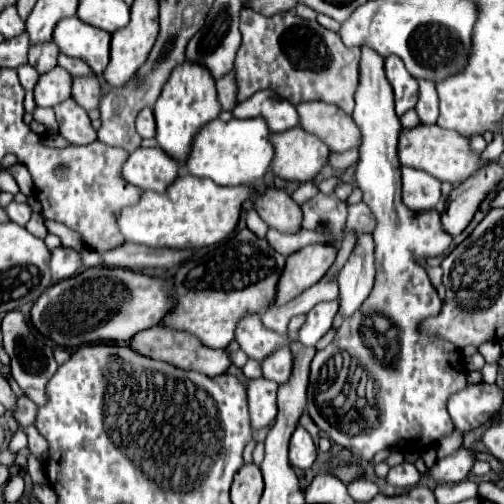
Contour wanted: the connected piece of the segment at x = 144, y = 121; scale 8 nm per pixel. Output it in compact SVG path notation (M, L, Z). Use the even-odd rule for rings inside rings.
M152 108L140 110L140 114L136 116L136 132L138 132L142 138L154 138L156 126L154 126L154 114L152 114Z

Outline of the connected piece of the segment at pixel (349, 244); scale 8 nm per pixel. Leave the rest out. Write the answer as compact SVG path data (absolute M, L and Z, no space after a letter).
M350 233L345 236L343 242L339 248L336 260L334 264L330 267L327 274L328 276L338 276L340 270L343 268L344 264L347 262L355 244L357 237Z

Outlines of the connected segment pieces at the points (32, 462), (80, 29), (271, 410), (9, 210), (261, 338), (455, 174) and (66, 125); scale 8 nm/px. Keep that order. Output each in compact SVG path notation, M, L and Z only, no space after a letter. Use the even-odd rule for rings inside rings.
M32 453L28 457L27 470L34 484L48 484L42 462Z
M78 16L62 18L54 28L54 44L62 54L84 60L96 74L108 66L110 34L82 22Z
M266 378L248 380L248 408L250 408L250 426L252 430L262 430L270 426L278 412L278 384Z
M10 202L10 204L4 208L4 212L8 214L8 218L10 218L12 222L16 222L16 224L20 224L20 226L26 226L26 222L30 220L30 214L32 214L32 210L30 210L28 204L18 204L18 202Z
M258 314L246 316L236 328L236 342L240 348L254 360L266 360L278 348L290 348L290 336L282 336L278 332L270 332L260 320Z
M416 126L412 130L404 128L400 134L398 158L402 166L410 166L410 168L428 172L440 182L450 182L450 184L460 184L468 176L474 176L474 172L482 170L482 166L492 164L492 162L484 162L482 154L472 152L470 140L466 136L454 130L444 130L440 126Z
M72 98L58 104L54 108L56 120L60 124L60 134L66 138L72 146L86 146L96 140L96 130L90 124L90 118L84 108L80 108Z

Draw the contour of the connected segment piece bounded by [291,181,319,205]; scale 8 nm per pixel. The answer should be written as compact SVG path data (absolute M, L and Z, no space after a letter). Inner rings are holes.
M314 182L301 184L291 195L292 199L299 205L303 204L318 194L318 188Z

